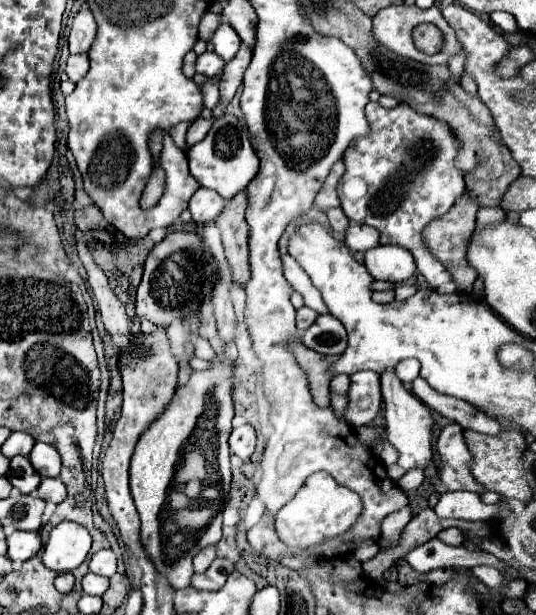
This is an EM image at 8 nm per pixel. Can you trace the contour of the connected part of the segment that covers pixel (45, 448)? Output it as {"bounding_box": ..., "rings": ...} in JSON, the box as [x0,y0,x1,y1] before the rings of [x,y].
{"bounding_box":[32,443,62,477],"rings":[[[36,443],[32,449],[32,467],[40,473],[40,477],[58,477],[62,469],[60,453],[48,443]]]}

